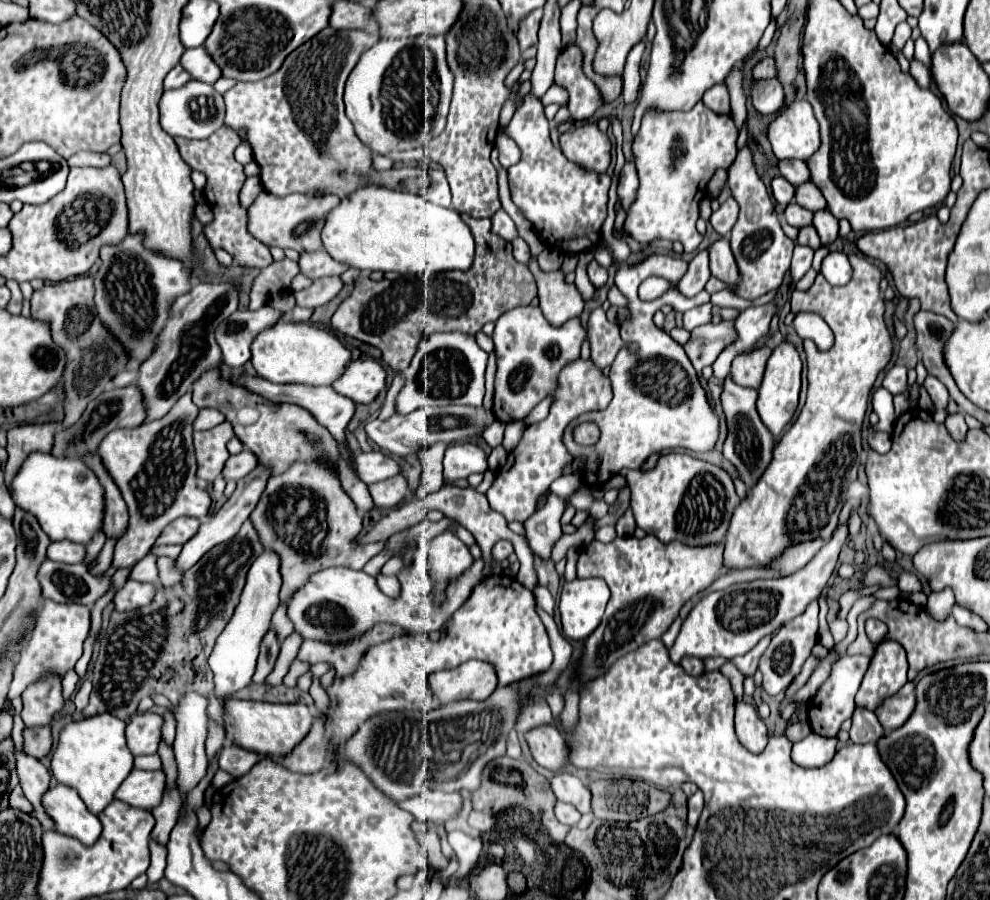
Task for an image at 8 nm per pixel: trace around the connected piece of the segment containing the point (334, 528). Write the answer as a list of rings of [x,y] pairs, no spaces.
[[[295,463],[283,475],[271,477],[249,519],[261,545],[279,555],[279,573],[283,579],[279,591],[281,603],[287,603],[313,573],[327,567],[361,569],[383,549],[383,543],[359,543],[363,529],[361,517],[337,475],[333,475],[333,471],[321,471],[321,467],[305,467],[305,463]]]

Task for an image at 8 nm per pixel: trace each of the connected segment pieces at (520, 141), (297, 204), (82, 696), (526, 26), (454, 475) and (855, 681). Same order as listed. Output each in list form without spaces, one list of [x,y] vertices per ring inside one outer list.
[[[531,93],[523,97],[523,103],[517,107],[511,123],[503,127],[503,133],[523,151],[521,161],[507,169],[513,203],[535,225],[537,233],[549,247],[557,247],[561,253],[593,249],[601,239],[601,225],[607,217],[607,191],[611,177],[581,171],[553,147],[549,139],[549,123],[543,115],[543,103]]]
[[[261,191],[255,203],[249,207],[249,233],[253,233],[261,243],[267,247],[281,247],[281,249],[295,249],[295,251],[315,251],[321,249],[321,229],[325,225],[325,217],[337,205],[329,201],[331,197],[323,195],[305,195],[305,193],[291,193],[283,199]]]
[[[83,683],[81,689],[77,691],[77,695],[75,695],[75,705],[77,705],[79,711],[87,707],[87,703],[89,703],[89,691],[91,691],[91,685],[89,685],[89,683]]]
[[[537,9],[537,11],[533,11],[533,15],[527,15],[527,19],[521,23],[521,27],[517,31],[521,49],[527,49],[537,43],[537,29],[539,29],[541,17],[543,17],[543,9]]]
[[[455,443],[449,445],[443,459],[443,479],[445,483],[467,479],[471,473],[485,473],[489,469],[487,453],[475,443]]]
[[[845,655],[833,663],[833,671],[831,671],[829,679],[823,683],[819,693],[807,705],[809,707],[809,723],[815,733],[819,733],[823,737],[835,737],[841,723],[853,715],[855,695],[859,691],[859,685],[861,685],[861,679],[863,679],[867,667],[869,667],[869,657],[865,657],[865,655],[855,655],[855,657]]]

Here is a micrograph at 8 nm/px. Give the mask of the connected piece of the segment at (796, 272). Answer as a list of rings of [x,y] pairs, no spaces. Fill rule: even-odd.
[[[795,247],[793,261],[791,261],[791,283],[797,283],[809,269],[811,269],[811,259],[813,259],[813,249],[811,247]]]

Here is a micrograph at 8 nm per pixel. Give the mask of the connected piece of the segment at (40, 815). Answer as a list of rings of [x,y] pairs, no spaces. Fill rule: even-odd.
[[[15,753],[17,755],[17,773],[19,773],[19,783],[23,787],[23,793],[25,797],[29,799],[29,803],[33,805],[35,809],[35,817],[41,821],[43,829],[45,831],[55,831],[55,823],[53,819],[45,813],[45,807],[41,803],[43,795],[47,793],[49,789],[49,771],[43,767],[41,761],[29,757],[29,755],[21,755],[21,753]]]

